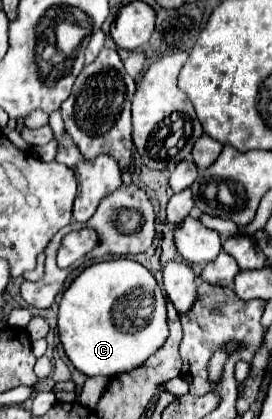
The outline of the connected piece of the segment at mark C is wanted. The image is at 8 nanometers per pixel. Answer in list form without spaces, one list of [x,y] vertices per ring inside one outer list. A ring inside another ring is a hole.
[[[130,259],[102,261],[84,269],[62,295],[58,335],[72,365],[84,375],[114,377],[140,367],[168,339],[166,297],[154,275]]]

